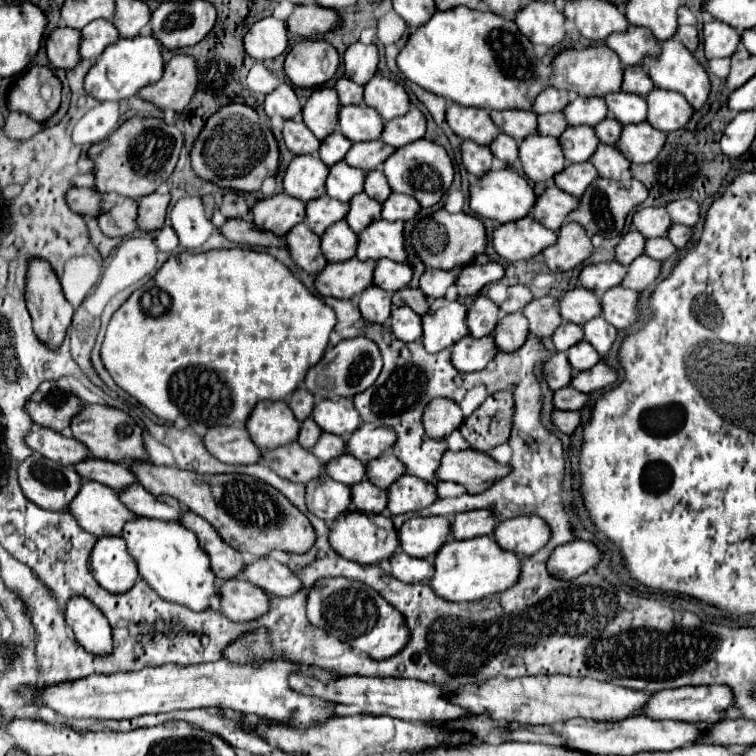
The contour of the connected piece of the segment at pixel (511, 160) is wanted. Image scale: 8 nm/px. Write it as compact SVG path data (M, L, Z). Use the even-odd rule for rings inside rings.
M500 134L494 144L490 144L490 150L494 150L494 156L502 162L514 166L518 162L518 142L510 138L508 134Z

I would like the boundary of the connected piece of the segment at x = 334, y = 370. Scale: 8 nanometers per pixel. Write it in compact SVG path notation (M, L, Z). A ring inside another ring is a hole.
M352 338L328 348L324 358L314 368L310 368L304 384L316 398L354 398L376 382L380 370L382 356L378 346L368 338Z

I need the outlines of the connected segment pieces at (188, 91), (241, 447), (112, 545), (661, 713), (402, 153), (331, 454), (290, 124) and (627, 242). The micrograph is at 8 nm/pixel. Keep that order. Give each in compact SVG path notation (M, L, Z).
M176 54L168 64L166 64L166 70L164 70L164 76L162 80L158 80L156 84L150 84L146 88L142 88L140 92L140 98L148 100L148 102L154 102L158 108L162 110L174 110L174 112L182 112L188 102L192 100L194 92L198 88L198 66L196 66L196 60L192 56L186 56L186 54Z
M234 426L208 428L204 444L212 456L224 464L256 464L262 458L260 448L252 442L248 430Z
M104 536L94 546L90 566L96 582L112 594L128 592L138 580L136 560L128 554L122 536Z
M726 684L714 686L682 686L676 690L660 690L650 696L650 704L646 704L644 716L654 720L706 720L706 724L718 724L726 710L734 706L734 692Z
M426 138L416 140L414 144L398 148L386 162L384 162L384 174L390 182L392 192L414 196L424 208L434 206L442 200L446 190L450 188L454 180L454 164L446 150L440 144L434 144Z
M322 434L318 444L312 448L314 456L318 456L322 460L322 464L330 462L336 456L342 456L346 452L346 442L342 436L334 436L334 434Z
M296 118L296 120L286 120L282 134L284 134L284 142L286 142L288 150L290 150L292 154L296 154L296 156L300 156L300 154L314 154L314 152L318 152L320 144L322 144L322 142L306 128L306 124L304 124L300 118Z
M628 232L616 246L616 260L624 266L630 266L638 256L644 254L646 238L640 232Z

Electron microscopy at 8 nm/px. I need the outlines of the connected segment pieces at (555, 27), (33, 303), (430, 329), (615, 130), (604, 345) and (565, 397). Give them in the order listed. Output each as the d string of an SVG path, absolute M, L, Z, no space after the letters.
M530 2L516 16L516 24L524 36L530 36L534 44L544 44L548 48L560 44L566 36L564 30L566 16L556 8L556 4Z
M32 260L30 268L28 268L28 284L26 284L26 304L28 304L28 312L32 316L32 324L34 324L34 334L38 336L38 340L42 344L46 344L52 350L58 350L62 346L62 340L66 336L66 330L72 322L72 306L66 300L58 276L54 274L54 270L50 268L50 264L46 264L46 260Z
M446 298L430 302L430 312L422 318L422 342L426 350L440 352L462 340L468 334L466 312L468 308L464 304L450 302Z
M608 116L608 118L602 120L602 124L598 124L594 130L598 132L600 142L604 142L604 144L616 144L618 138L620 138L620 134L622 134L622 128L624 128L624 126L622 126L614 116Z
M602 316L586 322L582 328L584 328L584 340L590 342L602 358L608 356L612 344L618 338L618 330L612 324L608 324Z
M572 386L554 392L554 406L558 410L582 410L588 404L588 400L590 400L588 394L580 392Z

